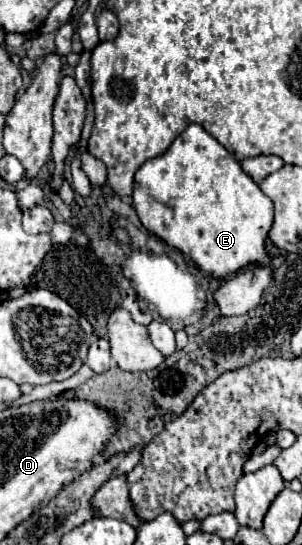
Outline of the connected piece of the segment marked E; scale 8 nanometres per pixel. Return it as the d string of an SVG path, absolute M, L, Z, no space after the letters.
M191 123L163 153L149 161L145 161L137 173L133 183L133 207L151 233L161 237L167 245L177 247L181 253L189 255L201 271L213 277L227 277L249 263L273 265L273 259L265 253L267 231L273 223L273 203L259 189L259 185L241 169L239 161L201 125Z

